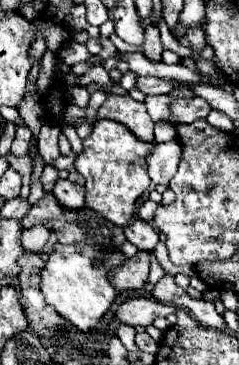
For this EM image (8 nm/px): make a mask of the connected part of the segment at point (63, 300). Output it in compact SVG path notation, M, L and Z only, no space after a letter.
M57 244L55 252L49 256L43 272L41 272L41 290L45 294L47 304L51 304L63 318L67 318L77 330L83 334L95 334L99 320L111 308L117 298L117 290L109 282L109 270L123 264L125 254L115 252L111 258L93 250L87 244L63 246Z

